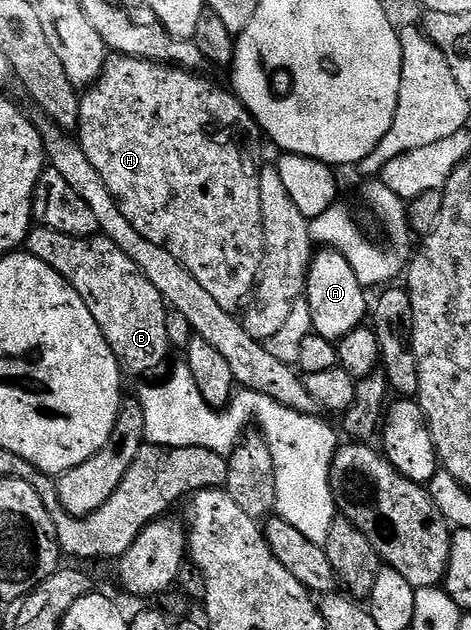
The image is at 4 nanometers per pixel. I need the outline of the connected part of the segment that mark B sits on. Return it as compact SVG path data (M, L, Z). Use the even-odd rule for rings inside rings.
M39 226L28 233L26 250L34 258L46 262L86 302L86 310L94 314L94 322L98 322L98 330L106 338L110 350L116 356L121 369L132 376L144 376L152 372L170 353L168 335L166 334L166 318L170 311L164 303L162 294L154 290L150 278L102 235L74 238L66 234L58 234L58 230L50 230Z

